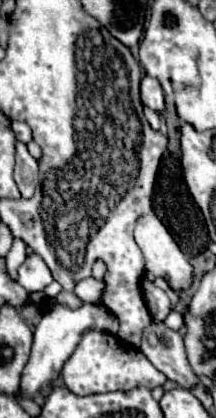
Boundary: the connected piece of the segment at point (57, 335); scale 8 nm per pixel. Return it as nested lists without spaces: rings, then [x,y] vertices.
[[[58,304],[50,312],[46,312],[42,316],[42,320],[38,322],[38,326],[34,328],[32,354],[30,354],[26,368],[22,370],[22,382],[20,382],[20,394],[18,396],[20,398],[34,398],[44,384],[54,382],[60,376],[60,370],[62,370],[66,358],[70,358],[70,354],[74,352],[74,348],[82,340],[82,334],[90,332],[90,330],[102,330],[108,334],[116,334],[118,320],[114,318],[114,314],[110,314],[100,304],[84,304],[78,310],[70,310],[70,308]]]

